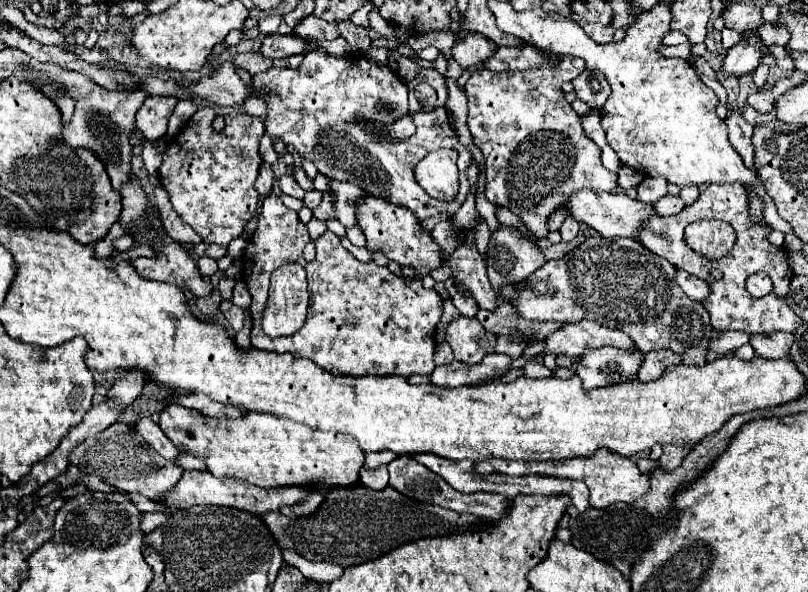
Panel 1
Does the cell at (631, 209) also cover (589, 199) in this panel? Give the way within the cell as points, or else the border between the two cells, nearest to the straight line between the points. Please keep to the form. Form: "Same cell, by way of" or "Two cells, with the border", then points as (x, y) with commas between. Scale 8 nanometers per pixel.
Same cell, by way of (610, 211)

